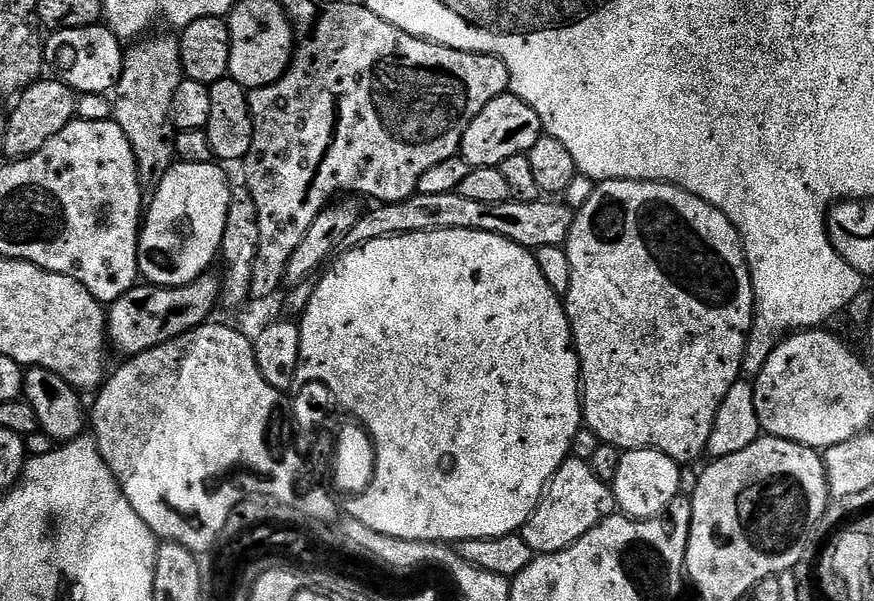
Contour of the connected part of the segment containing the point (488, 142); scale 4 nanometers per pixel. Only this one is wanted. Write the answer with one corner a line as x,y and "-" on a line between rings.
505,94
494,98
474,122
466,130
466,134
460,143
459,155
464,156
465,165
468,168
500,168
507,160
515,156
523,157
538,142
544,127
540,121
540,115
526,102
522,102
516,96

